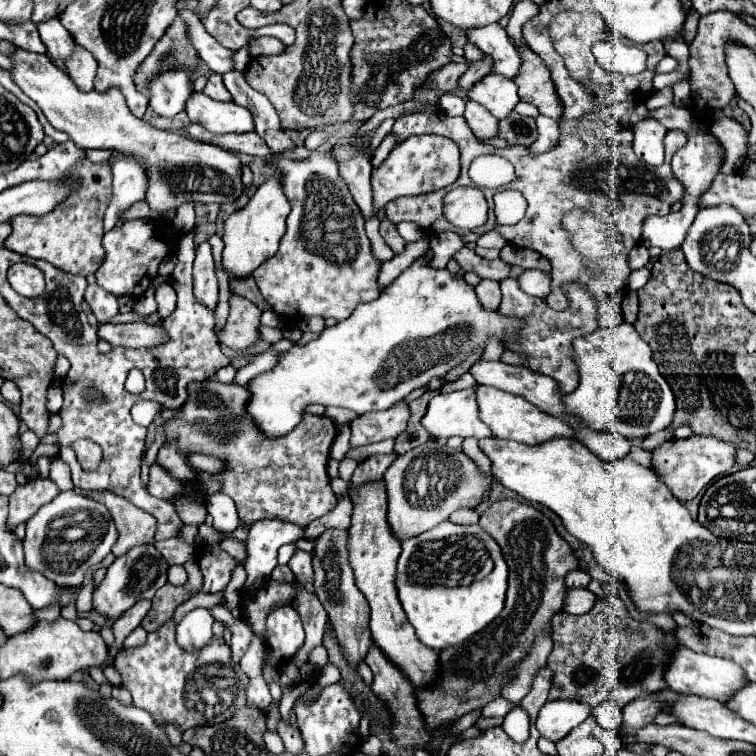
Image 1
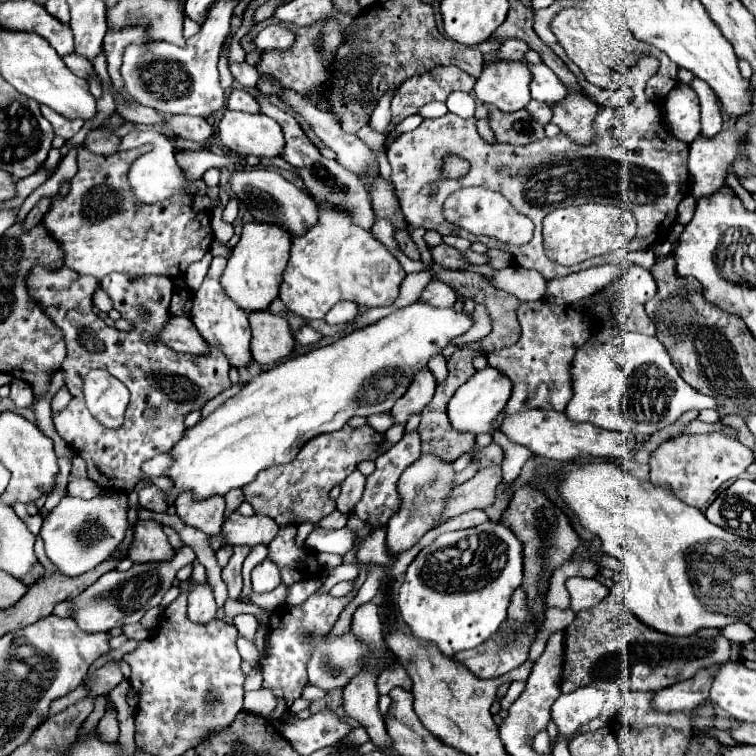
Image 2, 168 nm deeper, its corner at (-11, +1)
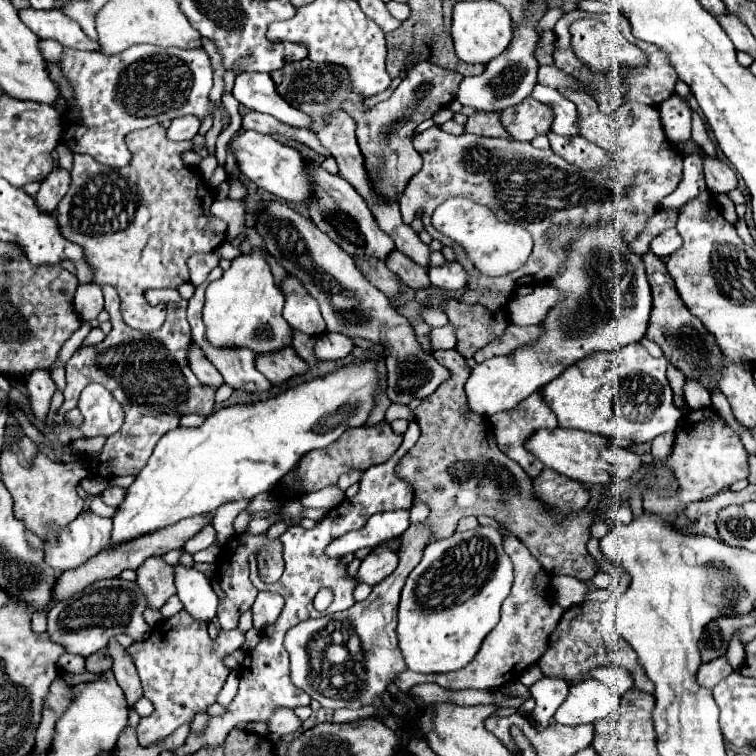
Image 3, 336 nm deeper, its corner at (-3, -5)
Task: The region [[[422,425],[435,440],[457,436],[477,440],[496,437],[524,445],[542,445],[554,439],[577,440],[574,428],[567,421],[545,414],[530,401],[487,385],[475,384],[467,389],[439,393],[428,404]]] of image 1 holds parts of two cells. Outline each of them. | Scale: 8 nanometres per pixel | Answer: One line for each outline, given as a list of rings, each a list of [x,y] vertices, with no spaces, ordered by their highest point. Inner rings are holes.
[[[479,384],[467,389],[439,393],[428,404],[422,425],[435,440],[457,436],[477,440],[491,438],[490,428],[480,419],[477,403]]]
[[[479,385],[476,395],[480,419],[490,428],[493,437],[497,439],[511,440],[530,446],[542,445],[542,443],[554,439],[577,440],[574,428],[567,421],[554,417],[554,415],[545,414],[545,411],[541,411],[524,397],[506,393],[506,391],[500,391],[500,389],[487,385]]]

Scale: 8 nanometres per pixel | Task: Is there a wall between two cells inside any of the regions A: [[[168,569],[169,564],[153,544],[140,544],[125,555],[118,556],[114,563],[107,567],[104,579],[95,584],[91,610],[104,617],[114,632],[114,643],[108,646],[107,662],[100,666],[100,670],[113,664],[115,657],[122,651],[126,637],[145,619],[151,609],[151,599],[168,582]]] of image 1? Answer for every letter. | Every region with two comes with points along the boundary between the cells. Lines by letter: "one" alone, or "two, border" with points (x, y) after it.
A: two, border (150, 600), (141, 599), (111, 624)

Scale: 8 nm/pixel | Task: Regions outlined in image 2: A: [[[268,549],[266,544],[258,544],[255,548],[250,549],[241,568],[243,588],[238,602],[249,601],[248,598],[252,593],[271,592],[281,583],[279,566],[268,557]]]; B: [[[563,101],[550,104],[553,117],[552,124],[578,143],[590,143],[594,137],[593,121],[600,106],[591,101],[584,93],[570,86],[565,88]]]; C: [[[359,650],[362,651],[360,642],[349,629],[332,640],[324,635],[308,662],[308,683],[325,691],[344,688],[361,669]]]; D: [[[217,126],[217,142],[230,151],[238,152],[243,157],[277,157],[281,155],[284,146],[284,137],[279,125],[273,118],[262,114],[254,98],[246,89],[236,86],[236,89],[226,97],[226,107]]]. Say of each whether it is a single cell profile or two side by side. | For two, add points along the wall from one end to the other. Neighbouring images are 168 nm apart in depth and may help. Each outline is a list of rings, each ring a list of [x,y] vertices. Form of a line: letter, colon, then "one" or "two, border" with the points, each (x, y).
A: two, border (267, 557), (250, 571), (250, 582), (253, 592)
B: one
C: one
D: two, border (225, 108), (242, 110), (259, 112)

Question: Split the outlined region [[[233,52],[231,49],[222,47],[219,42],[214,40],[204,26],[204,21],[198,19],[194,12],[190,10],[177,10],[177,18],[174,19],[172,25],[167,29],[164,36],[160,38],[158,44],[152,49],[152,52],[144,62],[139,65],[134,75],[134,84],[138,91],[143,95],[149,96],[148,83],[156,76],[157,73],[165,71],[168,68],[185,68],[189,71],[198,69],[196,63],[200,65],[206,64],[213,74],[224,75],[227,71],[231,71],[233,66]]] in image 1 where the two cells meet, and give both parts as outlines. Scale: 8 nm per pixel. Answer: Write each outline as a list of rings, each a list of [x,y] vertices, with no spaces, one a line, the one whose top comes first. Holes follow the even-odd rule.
[[[177,10],[177,18],[180,18],[185,25],[187,37],[190,43],[198,52],[199,60],[202,65],[206,64],[213,74],[224,75],[231,71],[233,66],[233,52],[231,49],[222,47],[219,42],[214,40],[204,26],[204,21],[198,19],[194,12],[190,10]]]
[[[175,18],[150,55],[139,65],[139,70],[134,75],[134,84],[143,95],[149,96],[148,83],[157,73],[168,68],[194,71],[198,69],[196,63],[200,65],[198,52],[187,37],[184,22]]]

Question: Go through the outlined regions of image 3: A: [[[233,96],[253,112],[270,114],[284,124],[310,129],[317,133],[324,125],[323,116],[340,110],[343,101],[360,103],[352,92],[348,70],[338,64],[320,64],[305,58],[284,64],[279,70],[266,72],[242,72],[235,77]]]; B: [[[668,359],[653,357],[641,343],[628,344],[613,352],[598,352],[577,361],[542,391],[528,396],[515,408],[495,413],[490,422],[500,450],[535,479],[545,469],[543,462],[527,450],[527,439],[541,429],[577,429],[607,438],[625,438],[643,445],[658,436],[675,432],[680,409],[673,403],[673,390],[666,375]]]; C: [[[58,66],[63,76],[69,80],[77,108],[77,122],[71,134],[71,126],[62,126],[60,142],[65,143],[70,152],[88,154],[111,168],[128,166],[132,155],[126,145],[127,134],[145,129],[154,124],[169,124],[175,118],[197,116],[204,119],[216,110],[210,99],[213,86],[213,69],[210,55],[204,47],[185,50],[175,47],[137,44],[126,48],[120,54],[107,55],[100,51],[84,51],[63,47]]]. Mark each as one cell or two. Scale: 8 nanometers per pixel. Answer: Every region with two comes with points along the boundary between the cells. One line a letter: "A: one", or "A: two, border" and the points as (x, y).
A: two, border (270, 73), (269, 75), (275, 90), (288, 103), (302, 111), (309, 118), (309, 127)
B: two, border (541, 391), (542, 399), (556, 418), (558, 426)
C: one

